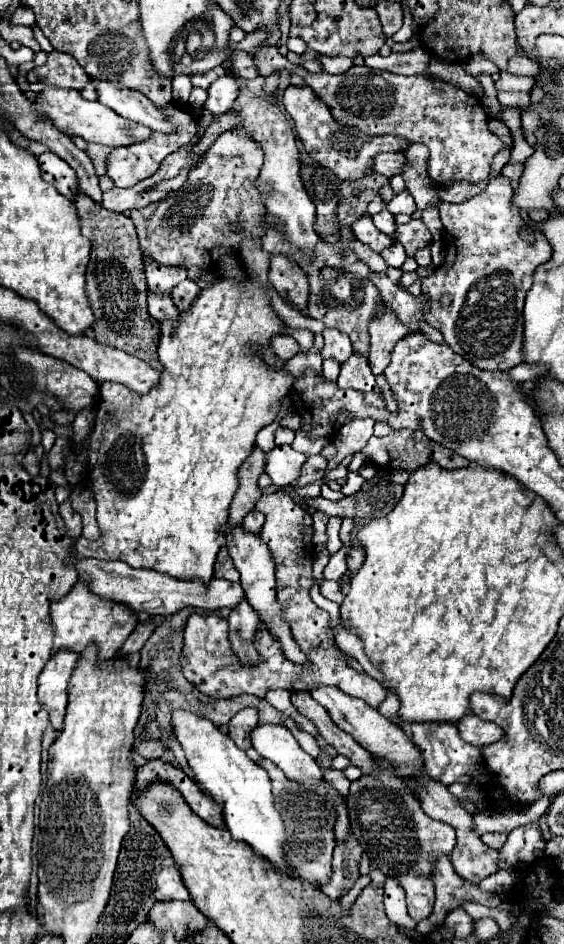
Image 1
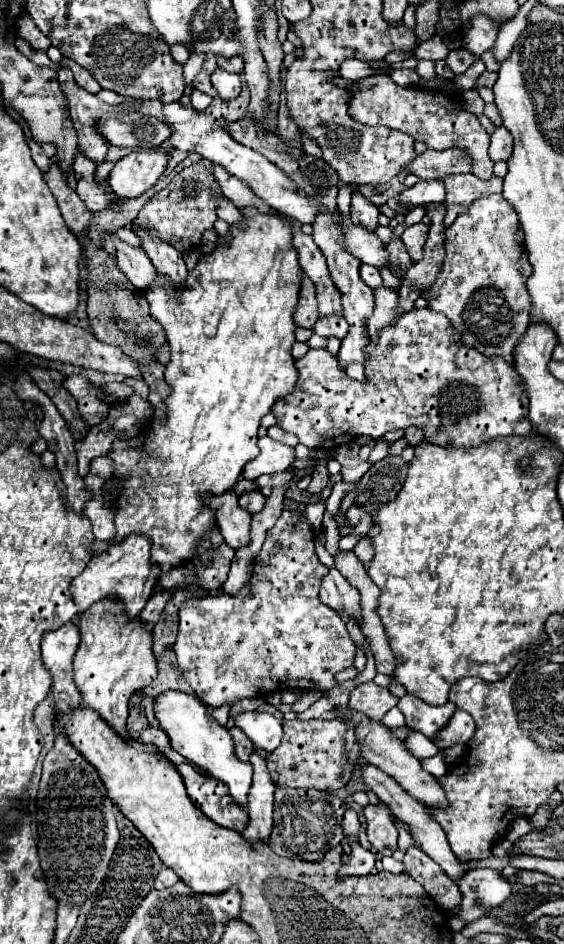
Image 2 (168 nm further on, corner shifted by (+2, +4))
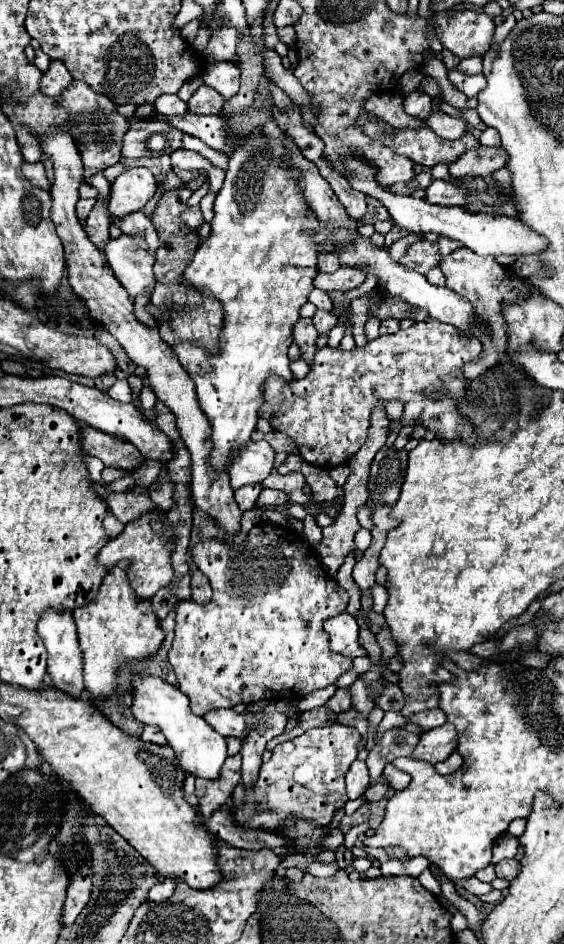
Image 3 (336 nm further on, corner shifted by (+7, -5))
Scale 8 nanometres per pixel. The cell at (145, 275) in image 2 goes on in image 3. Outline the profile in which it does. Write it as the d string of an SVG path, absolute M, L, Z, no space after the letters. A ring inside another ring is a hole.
M99 197L95 207L91 209L91 217L85 221L85 233L89 235L89 239L93 243L99 245L99 249L103 251L107 239L109 239L109 213L107 213L107 205L109 205L109 197Z

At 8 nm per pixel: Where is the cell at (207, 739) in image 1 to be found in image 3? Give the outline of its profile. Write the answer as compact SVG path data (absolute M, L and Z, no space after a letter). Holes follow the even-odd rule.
M135 677L131 681L131 689L133 689L133 705L131 705L133 717L141 723L153 723L163 731L167 743L175 749L179 763L185 771L197 777L217 779L221 765L227 759L225 737L221 737L217 731L205 725L203 717L197 717L191 711L189 697L181 693L179 687L167 683L161 677Z

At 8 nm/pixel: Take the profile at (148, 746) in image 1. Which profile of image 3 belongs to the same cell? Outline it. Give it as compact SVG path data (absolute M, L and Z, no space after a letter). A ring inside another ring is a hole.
M145 725L143 733L141 733L141 739L149 741L149 743L157 743L157 745L165 745L165 743L167 743L165 735L163 735L161 729L155 727L155 725Z

